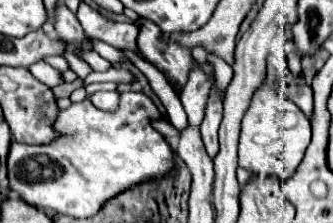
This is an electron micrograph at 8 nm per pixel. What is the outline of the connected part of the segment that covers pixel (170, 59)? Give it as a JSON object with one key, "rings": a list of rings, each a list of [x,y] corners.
{"rings":[[[139,19],[135,25],[141,29],[137,43],[143,55],[165,73],[167,79],[183,87],[183,83],[187,83],[187,73],[197,67],[191,59],[191,51],[183,51],[183,47],[175,47],[175,43],[159,43],[161,31],[147,19]]]}

